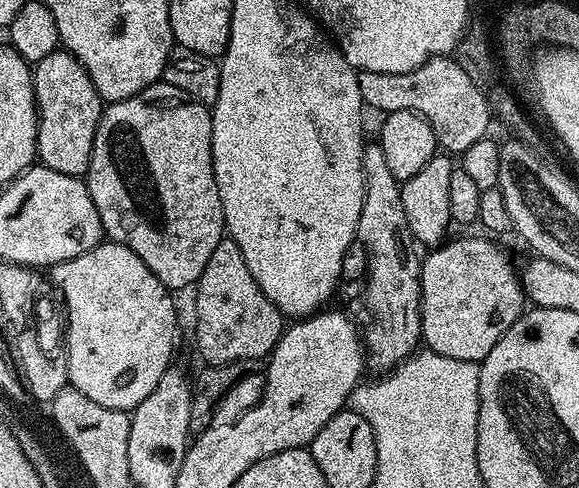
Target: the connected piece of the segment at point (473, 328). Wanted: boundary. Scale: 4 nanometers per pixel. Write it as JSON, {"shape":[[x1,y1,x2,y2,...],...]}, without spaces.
{"shape":[[482,237,444,241,428,253,431,254,428,258,426,255,422,259,421,268,421,328,426,349,441,356,453,356,453,360,469,360,476,364,493,352,493,344,497,344,507,329,525,314,525,295,517,266,515,270,506,252,495,243,498,241]]}

